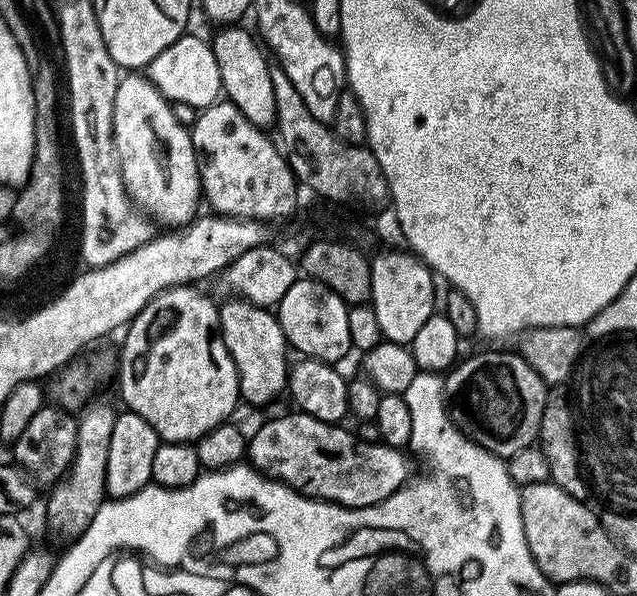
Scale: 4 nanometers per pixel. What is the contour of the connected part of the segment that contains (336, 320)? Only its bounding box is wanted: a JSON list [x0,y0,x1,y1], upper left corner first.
[276,279,352,363]

